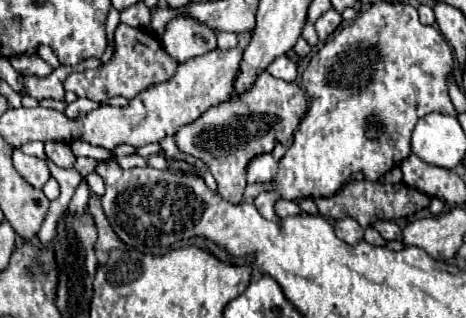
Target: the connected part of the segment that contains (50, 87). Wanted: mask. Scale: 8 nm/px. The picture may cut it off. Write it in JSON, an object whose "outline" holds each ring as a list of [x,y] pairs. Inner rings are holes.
{"outline":[[[60,66],[56,68],[50,76],[44,78],[36,78],[36,76],[28,76],[20,72],[20,84],[22,84],[22,94],[32,96],[36,100],[42,98],[54,98],[54,100],[64,100],[64,80],[72,74],[74,68],[70,66]]]}

